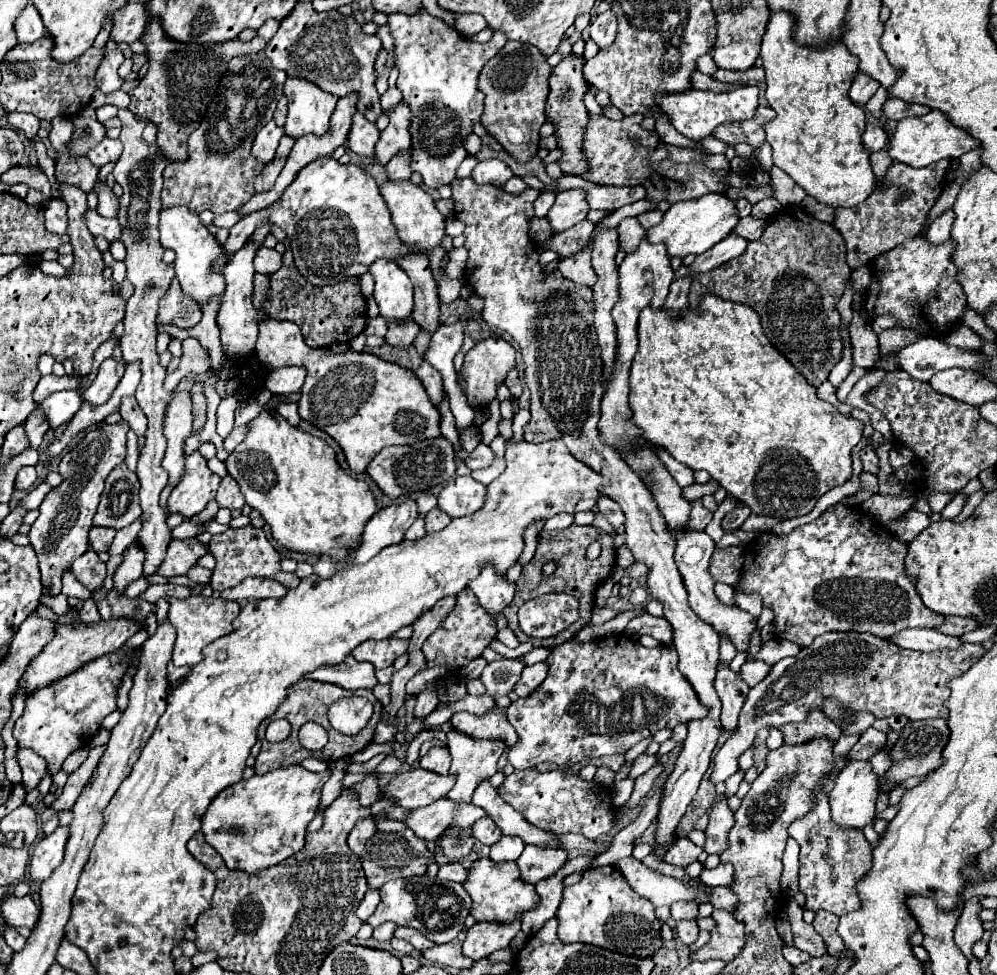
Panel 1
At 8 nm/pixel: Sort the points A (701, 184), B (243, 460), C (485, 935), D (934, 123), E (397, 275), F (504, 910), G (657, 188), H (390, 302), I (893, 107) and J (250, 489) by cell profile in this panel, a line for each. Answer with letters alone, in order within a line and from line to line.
A G
B J
C
D
E H
F
I

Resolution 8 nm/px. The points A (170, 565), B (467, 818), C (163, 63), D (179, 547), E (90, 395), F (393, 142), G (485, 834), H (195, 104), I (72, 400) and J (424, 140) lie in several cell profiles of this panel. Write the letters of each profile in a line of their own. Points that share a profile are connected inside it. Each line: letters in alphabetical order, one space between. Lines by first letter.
A D
B
C H
E
F
G
I
J

